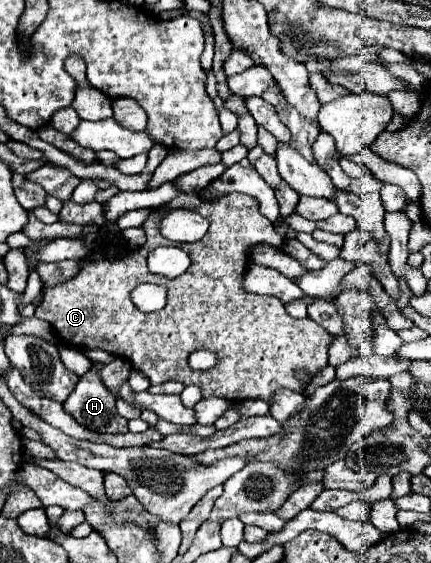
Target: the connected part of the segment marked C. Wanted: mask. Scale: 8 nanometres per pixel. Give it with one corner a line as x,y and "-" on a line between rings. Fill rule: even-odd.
240,192
212,202
202,200
200,194
178,194
170,202
170,208
198,210
210,222
202,240
179,244
192,261
182,276
158,276
146,266
148,252
158,246
175,245
162,238
158,230
160,216
152,214
142,226
148,236
144,246
138,250
110,246
100,262
84,262
78,276
44,290
44,302
36,308
36,318
50,322
62,344
102,348
114,356
122,356
146,374
152,384
178,380
184,386
198,386
204,398
218,396
228,402
246,398
270,402
272,394
280,388
304,392
304,384
296,380
294,372
306,370
312,378
316,370
324,368
332,336
310,318
298,320
286,314
278,298
246,294
242,290
250,248
258,242
280,248
284,242
274,224
260,214
258,200
-
142,282
168,288
168,304
162,310
144,314
132,304
130,292
-
196,350
214,352
218,358
214,368
194,372
188,366
188,356

